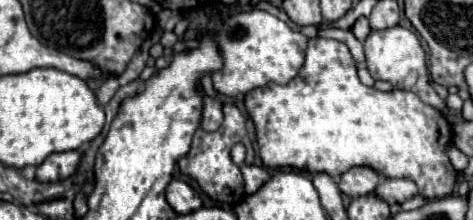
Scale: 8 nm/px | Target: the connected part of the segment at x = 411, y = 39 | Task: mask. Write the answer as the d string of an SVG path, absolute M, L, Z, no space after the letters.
M396 25L396 27L384 29L384 31L372 31L368 35L368 39L364 41L364 55L366 55L368 71L374 79L388 81L398 89L406 89L406 91L412 91L412 93L420 95L420 99L424 103L428 103L430 107L440 111L444 117L448 117L450 111L448 111L446 103L430 87L430 75L428 75L428 67L426 67L426 53L422 49L418 37L410 29Z

